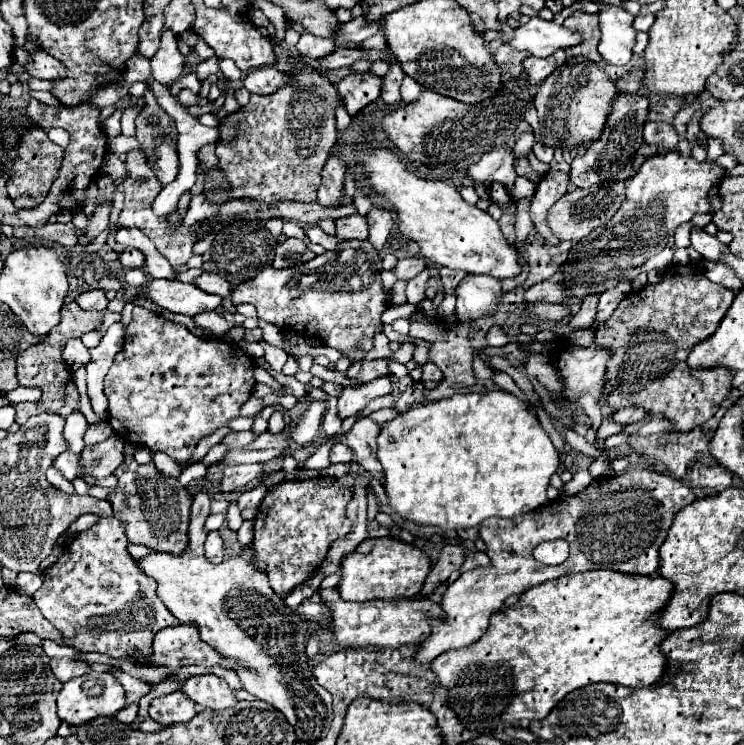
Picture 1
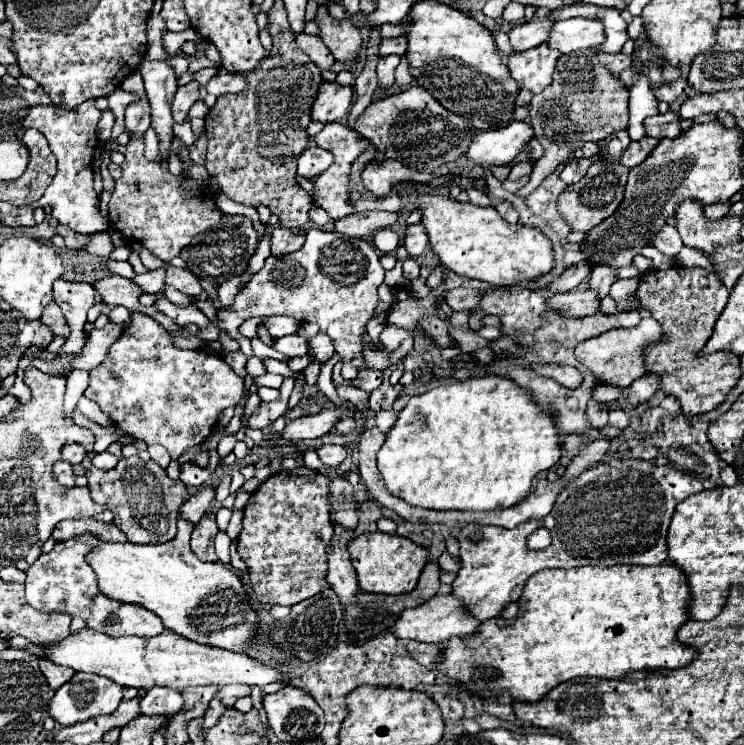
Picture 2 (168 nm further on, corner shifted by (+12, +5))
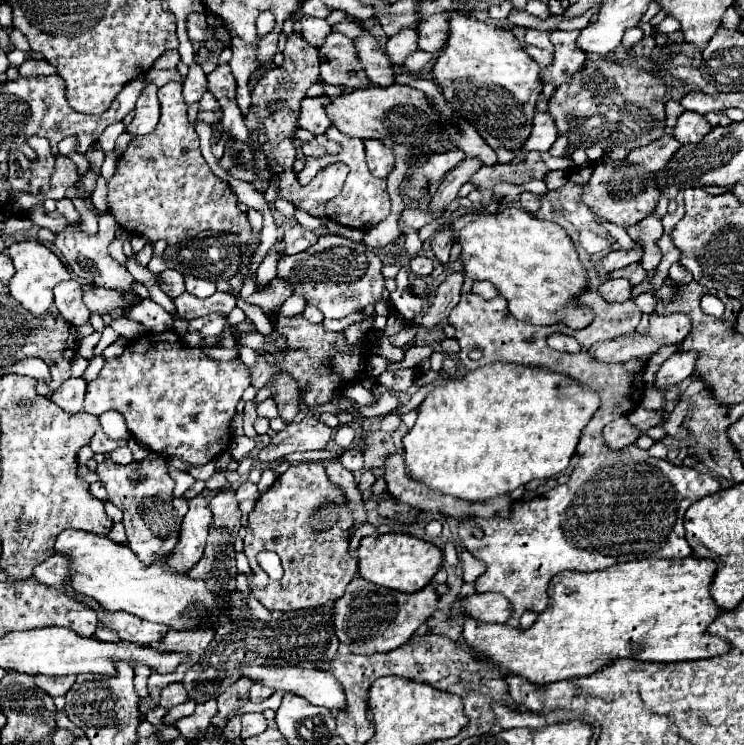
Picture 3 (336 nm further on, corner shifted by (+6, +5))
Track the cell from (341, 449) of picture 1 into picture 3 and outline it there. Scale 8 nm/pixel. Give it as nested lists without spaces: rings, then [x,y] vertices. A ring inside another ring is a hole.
[[[348,450],[348,452],[344,452],[344,456],[340,456],[338,462],[344,468],[348,468],[350,472],[356,472],[356,470],[362,470],[364,468],[364,458],[362,458],[362,452],[360,450]]]

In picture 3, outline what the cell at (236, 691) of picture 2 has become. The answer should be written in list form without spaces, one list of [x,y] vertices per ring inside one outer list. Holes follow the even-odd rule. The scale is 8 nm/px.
[[[254,684],[254,686],[250,688],[250,700],[252,700],[252,702],[262,702],[262,700],[270,698],[272,694],[274,694],[274,690],[268,688],[268,686],[262,686],[262,684]]]

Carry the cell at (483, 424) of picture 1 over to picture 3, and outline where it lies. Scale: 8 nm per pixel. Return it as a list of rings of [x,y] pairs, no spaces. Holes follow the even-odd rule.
[[[492,362],[428,394],[418,408],[414,428],[404,436],[406,468],[416,482],[426,484],[434,492],[470,502],[496,498],[532,480],[550,478],[566,470],[576,452],[580,434],[598,406],[598,394],[566,374],[550,372],[540,366],[530,368],[524,364]]]

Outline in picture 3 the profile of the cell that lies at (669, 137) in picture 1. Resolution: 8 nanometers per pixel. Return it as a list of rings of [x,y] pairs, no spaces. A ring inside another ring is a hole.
[[[684,112],[674,128],[674,136],[682,144],[698,144],[714,126],[700,114]]]

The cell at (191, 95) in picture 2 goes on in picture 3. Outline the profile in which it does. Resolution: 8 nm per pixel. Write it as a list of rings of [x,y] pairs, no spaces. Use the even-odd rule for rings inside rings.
[[[190,66],[188,76],[182,82],[182,94],[186,104],[194,104],[202,98],[202,94],[206,92],[206,74],[200,66]]]

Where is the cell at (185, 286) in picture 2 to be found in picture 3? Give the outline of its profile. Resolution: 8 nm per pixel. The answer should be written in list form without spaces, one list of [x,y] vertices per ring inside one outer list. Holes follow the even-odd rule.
[[[164,270],[158,274],[158,286],[174,300],[184,292],[184,276],[176,270]]]

